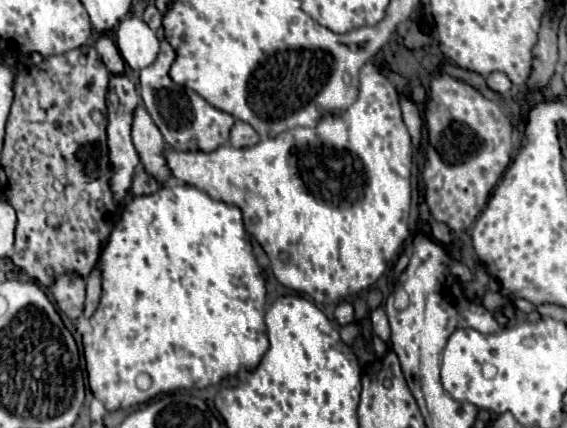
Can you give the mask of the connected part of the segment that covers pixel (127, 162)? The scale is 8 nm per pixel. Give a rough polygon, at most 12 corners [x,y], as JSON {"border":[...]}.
{"border":[[128,76],[110,78],[108,148],[120,204],[140,162],[130,138],[138,92]]}

